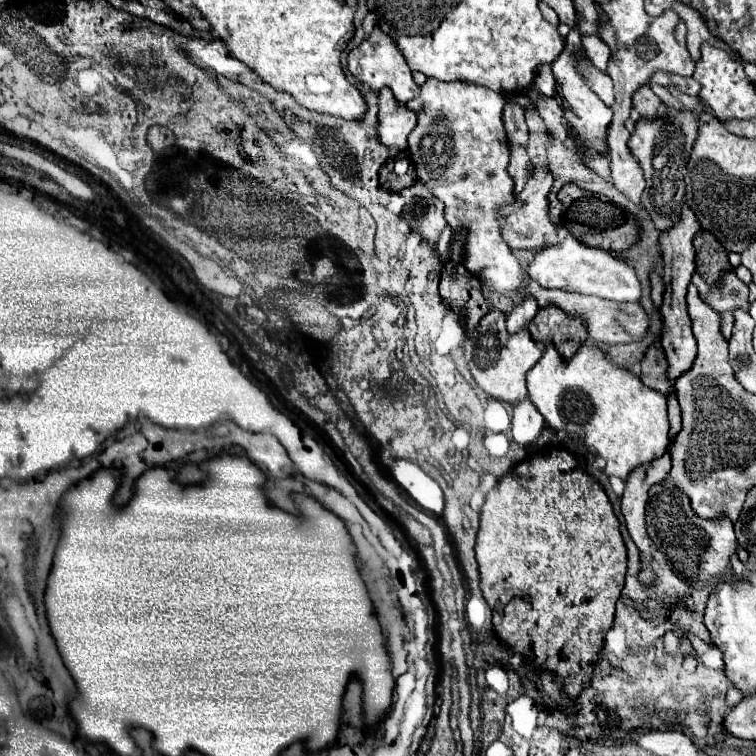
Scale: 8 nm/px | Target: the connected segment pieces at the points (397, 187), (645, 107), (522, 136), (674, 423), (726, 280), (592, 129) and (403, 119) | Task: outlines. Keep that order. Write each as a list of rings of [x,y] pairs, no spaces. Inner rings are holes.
[[[389,159],[389,161],[381,167],[381,171],[379,171],[379,183],[381,183],[381,189],[385,189],[385,191],[389,191],[389,193],[399,193],[399,191],[411,187],[411,183],[415,183],[415,171],[413,171],[413,167],[409,167],[407,173],[399,177],[399,175],[393,171],[393,161],[395,161],[395,159]]]
[[[639,87],[633,93],[633,109],[639,111],[643,117],[663,117],[665,115],[663,103],[649,87]]]
[[[507,101],[505,109],[503,109],[503,123],[505,123],[505,131],[507,131],[507,139],[511,145],[527,145],[527,125],[523,121],[523,113],[525,109],[521,105],[517,105],[515,101]]]
[[[671,389],[671,395],[669,395],[669,423],[671,423],[671,431],[669,431],[669,437],[673,439],[679,429],[681,429],[681,413],[679,413],[679,405],[675,401],[675,395],[673,395],[673,389]]]
[[[725,271],[721,281],[717,281],[715,285],[707,285],[703,277],[699,277],[699,273],[693,275],[691,283],[697,287],[699,295],[707,301],[711,309],[717,309],[717,311],[733,311],[735,307],[749,309],[747,285],[739,281],[733,271]]]
[[[571,29],[567,37],[565,37],[565,49],[561,51],[561,55],[555,59],[555,63],[551,65],[553,69],[553,77],[555,77],[555,83],[557,83],[557,91],[559,95],[563,97],[563,101],[571,107],[571,111],[587,123],[585,129],[581,129],[583,133],[583,139],[587,141],[587,145],[591,145],[593,149],[599,149],[599,151],[605,151],[605,131],[607,131],[607,125],[611,123],[611,109],[607,105],[603,105],[603,101],[599,101],[599,97],[595,97],[595,93],[587,87],[587,81],[585,77],[581,75],[579,71],[579,63],[581,63],[581,57],[583,57],[583,45],[581,45],[581,35],[575,33],[575,29]]]
[[[389,89],[379,91],[379,115],[377,115],[377,137],[379,143],[385,147],[393,147],[397,151],[407,149],[407,135],[415,127],[415,115],[399,105],[391,97]]]

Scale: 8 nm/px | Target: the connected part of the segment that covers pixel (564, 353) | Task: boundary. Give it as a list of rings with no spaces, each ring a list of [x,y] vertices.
[[[539,309],[531,325],[527,325],[531,339],[541,345],[553,345],[563,359],[571,359],[587,341],[581,321],[563,315],[561,309]]]

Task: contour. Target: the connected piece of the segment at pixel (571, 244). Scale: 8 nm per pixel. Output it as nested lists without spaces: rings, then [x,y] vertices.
[[[567,235],[557,247],[539,251],[527,263],[527,275],[545,289],[561,289],[567,293],[595,295],[601,299],[633,301],[633,303],[639,301],[641,297],[641,285],[631,267],[627,267],[625,263],[619,263],[617,259],[613,259],[613,255],[609,255],[603,249],[591,249],[587,245],[581,245],[571,235]]]

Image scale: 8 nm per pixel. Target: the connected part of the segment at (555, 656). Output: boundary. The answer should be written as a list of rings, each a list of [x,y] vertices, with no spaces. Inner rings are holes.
[[[555,447],[543,449],[539,455],[535,455],[529,461],[519,463],[513,471],[513,475],[505,475],[497,485],[491,489],[487,495],[483,507],[481,507],[481,521],[479,521],[479,531],[477,531],[477,545],[475,545],[475,557],[479,563],[479,587],[483,593],[483,599],[489,603],[493,611],[493,629],[499,637],[499,641],[509,647],[513,653],[519,653],[521,657],[535,657],[533,667],[555,675],[555,679],[561,685],[561,693],[567,699],[577,699],[579,693],[591,683],[595,663],[599,661],[599,651],[605,643],[605,633],[613,627],[613,615],[615,615],[615,603],[619,599],[619,593],[625,583],[625,571],[627,571],[627,553],[625,545],[621,539],[619,531],[619,521],[613,513],[613,507],[601,489],[601,485],[585,471],[585,465],[573,457],[571,453]]]

